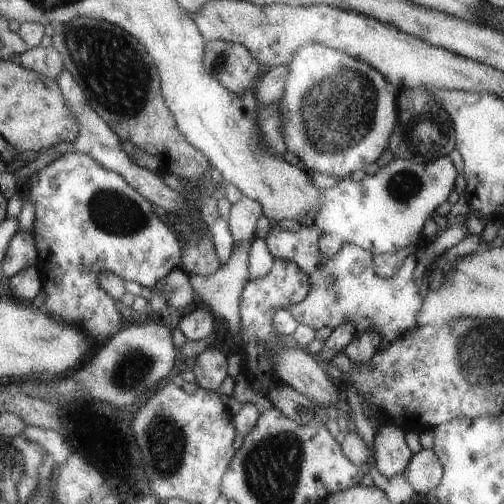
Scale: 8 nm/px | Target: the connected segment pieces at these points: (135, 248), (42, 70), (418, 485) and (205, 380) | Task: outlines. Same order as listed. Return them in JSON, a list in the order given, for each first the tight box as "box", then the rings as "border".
[{"box":[27,148,180,342],"border":[[[73,148],[57,155],[33,173],[27,182],[27,198],[34,210],[32,239],[37,258],[34,264],[36,274],[45,292],[43,304],[47,312],[59,321],[70,321],[78,325],[83,333],[95,342],[105,342],[119,332],[121,318],[119,308],[109,306],[111,299],[98,285],[99,273],[117,275],[122,281],[133,281],[139,286],[151,288],[180,261],[180,242],[153,210],[153,205],[144,199],[130,184],[116,172],[103,168],[89,155]]]},{"box":[17,44,62,80],"border":[[[40,44],[19,53],[17,64],[36,72],[39,76],[56,80],[62,68],[59,52],[53,45],[43,47]]]},{"box":[401,447,442,495],"border":[[[421,447],[412,453],[409,462],[401,476],[405,482],[420,495],[430,494],[437,486],[442,475],[442,466],[438,456],[431,449]]]},{"box":[192,347,227,392],"border":[[[209,347],[200,352],[194,358],[192,368],[195,384],[202,389],[218,392],[219,385],[227,376],[226,360],[227,356],[219,347]]]}]

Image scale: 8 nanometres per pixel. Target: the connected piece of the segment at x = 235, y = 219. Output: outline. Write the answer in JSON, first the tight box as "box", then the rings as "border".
{"box":[227,196,261,242],"border":[[[242,196],[234,202],[227,216],[227,230],[234,242],[253,240],[256,222],[261,215],[260,204],[249,197]]]}

